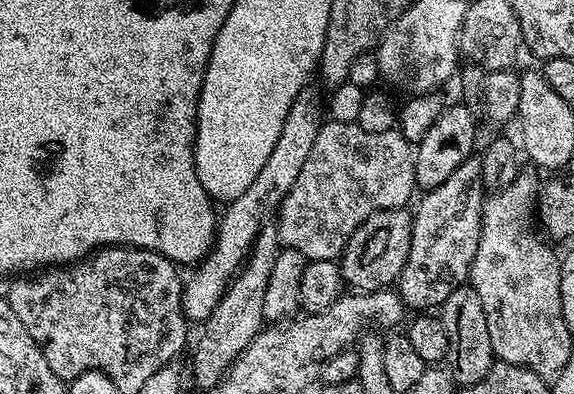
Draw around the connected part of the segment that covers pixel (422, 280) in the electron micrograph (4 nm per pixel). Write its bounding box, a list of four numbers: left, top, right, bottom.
[398,157,486,313]

